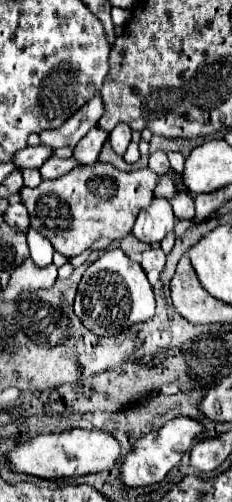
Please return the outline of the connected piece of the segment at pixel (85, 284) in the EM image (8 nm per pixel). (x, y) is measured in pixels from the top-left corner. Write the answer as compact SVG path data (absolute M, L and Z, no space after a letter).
M113 248L107 250L97 262L93 262L85 270L75 298L75 314L83 322L83 326L95 336L115 336L133 324L153 318L153 288L143 268L137 262L133 262L123 250Z

